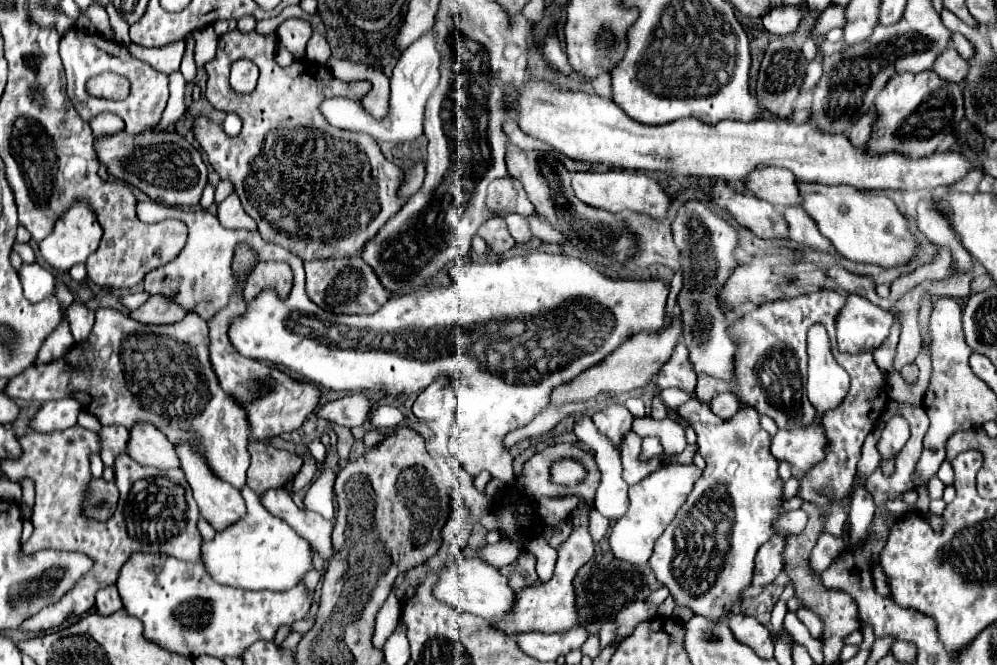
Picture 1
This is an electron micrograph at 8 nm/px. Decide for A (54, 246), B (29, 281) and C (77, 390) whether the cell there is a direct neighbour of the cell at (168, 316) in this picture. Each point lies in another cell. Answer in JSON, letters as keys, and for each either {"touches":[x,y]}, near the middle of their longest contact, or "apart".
{"A":"apart","B":"apart","C":{"touches":[156,324]}}

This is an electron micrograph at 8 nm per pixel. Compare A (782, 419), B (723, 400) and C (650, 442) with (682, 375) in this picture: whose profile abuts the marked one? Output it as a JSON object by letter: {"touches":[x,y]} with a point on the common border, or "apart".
{"A":{"touches":[695,386]},"B":"apart","C":"apart"}

